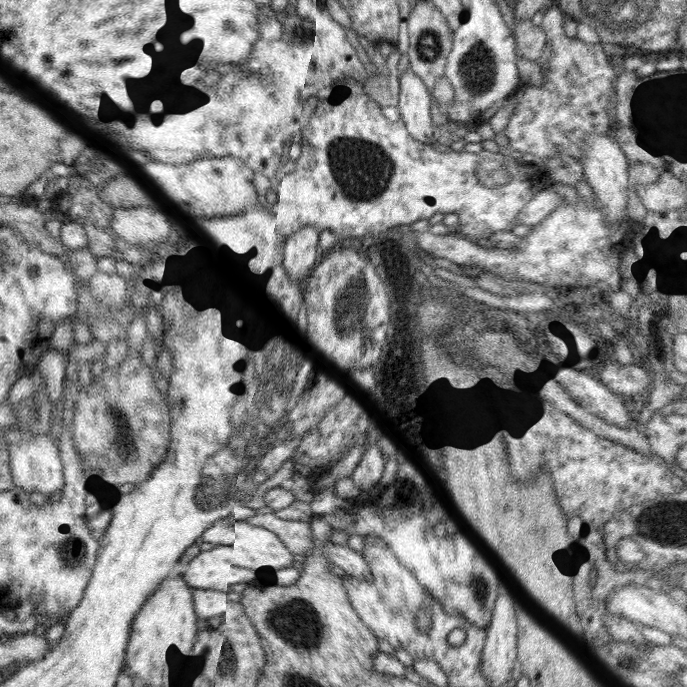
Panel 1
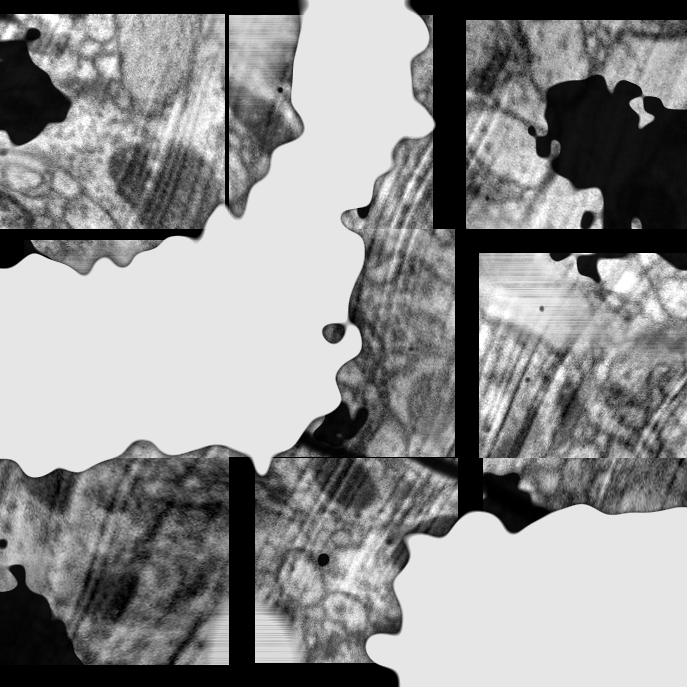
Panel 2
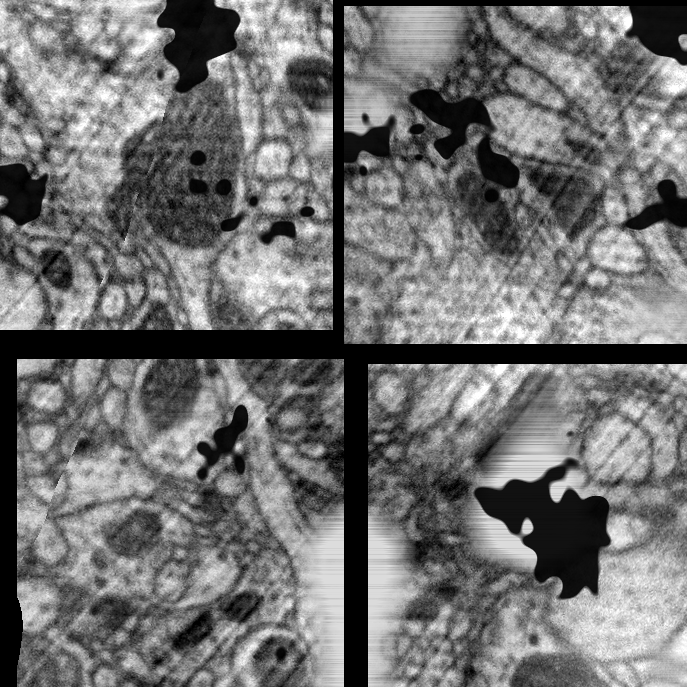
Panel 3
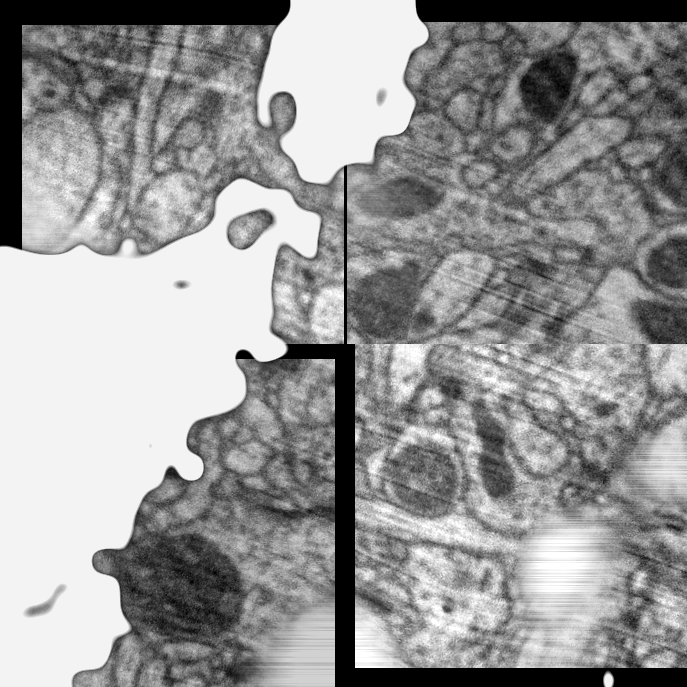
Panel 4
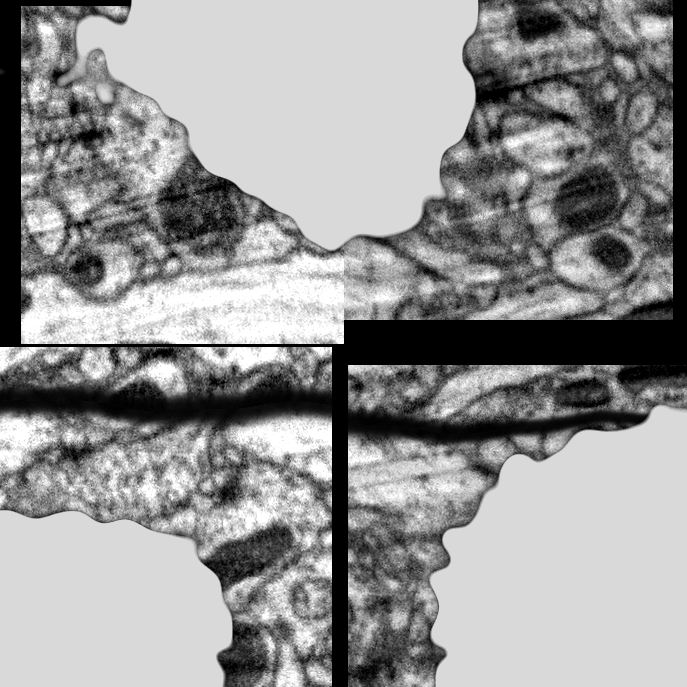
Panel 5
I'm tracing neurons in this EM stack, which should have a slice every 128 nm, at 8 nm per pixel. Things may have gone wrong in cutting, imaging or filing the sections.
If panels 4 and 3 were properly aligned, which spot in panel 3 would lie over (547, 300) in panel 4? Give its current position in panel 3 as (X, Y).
(512, 33)

